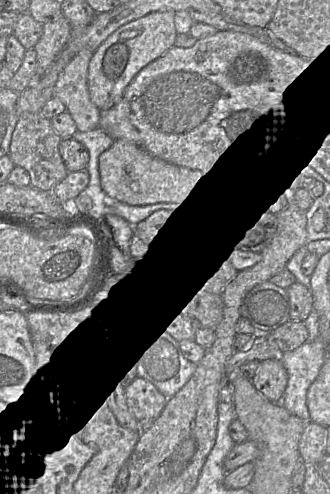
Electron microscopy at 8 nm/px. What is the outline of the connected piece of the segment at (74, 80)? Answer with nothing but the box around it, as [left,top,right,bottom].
[53,49,101,132]

